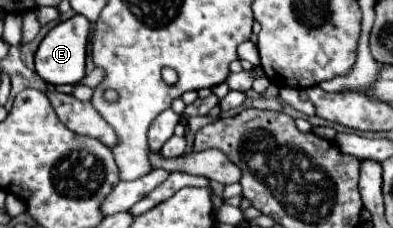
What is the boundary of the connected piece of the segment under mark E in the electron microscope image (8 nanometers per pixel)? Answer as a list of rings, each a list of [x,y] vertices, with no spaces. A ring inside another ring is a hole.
[[[72,16],[66,22],[60,22],[54,26],[44,40],[38,46],[36,52],[36,72],[40,74],[42,80],[48,84],[78,84],[84,78],[84,68],[86,68],[86,44],[88,44],[88,32],[90,32],[90,22],[82,16]]]

